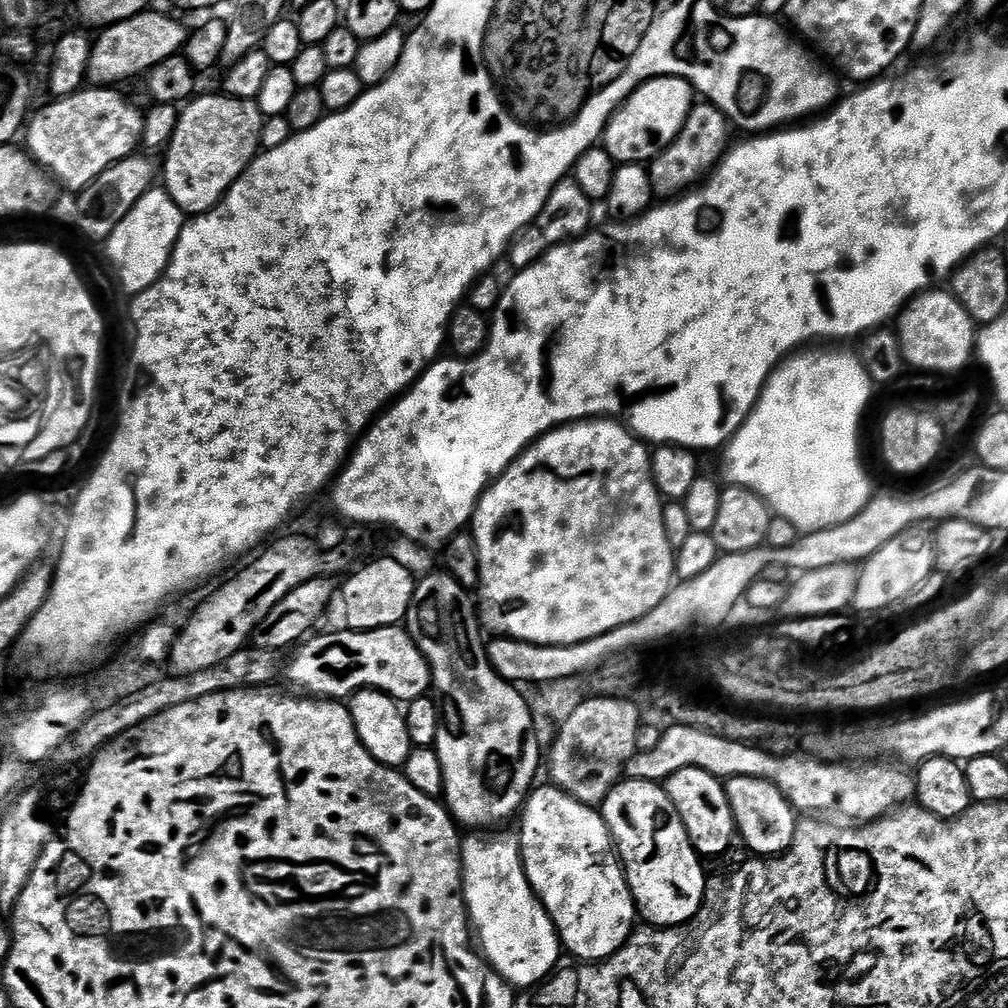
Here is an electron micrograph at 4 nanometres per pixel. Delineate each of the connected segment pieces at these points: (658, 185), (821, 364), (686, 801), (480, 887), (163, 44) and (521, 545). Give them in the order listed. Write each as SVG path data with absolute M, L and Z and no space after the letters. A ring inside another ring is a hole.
M693 103L680 133L672 139L671 144L660 151L655 160L647 165L653 193L660 198L675 197L693 185L698 176L703 177L705 173L714 168L729 143L728 128L730 129L728 117L718 111L713 104Z
M800 350L782 361L764 384L764 389L756 399L756 405L752 408L750 415L744 419L744 425L736 431L736 435L728 441L728 476L733 485L741 488L749 488L754 494L758 494L768 503L775 515L786 518L796 527L797 533L813 532L814 530L826 530L830 526L838 526L842 522L850 522L858 510L862 510L872 499L874 489L860 465L860 419L872 400L874 385L862 366L859 355L848 352L808 352L812 350Z
M697 768L678 770L678 774L670 774L670 778L662 784L686 826L686 834L691 838L692 845L704 858L720 855L723 857L733 847L738 836L736 819L730 810L724 786L725 781L721 777Z
M476 830L473 836L465 835L461 839L460 871L464 906L475 943L476 940L480 943L479 951L483 959L513 989L531 990L545 983L557 971L556 963L562 957L562 945L550 914L542 906L524 873L519 835L515 831L496 831L500 830Z
M145 10L143 12L140 12L138 15L132 17L132 18L126 18L122 22L118 22L117 24L110 24L107 25L103 29L104 32L101 34L99 37L98 35L95 37L94 43L92 45L92 53L90 54L90 62L88 63L88 74L87 74L87 79L91 81L93 85L96 86L116 86L119 85L118 82L119 80L126 80L130 76L136 75L138 72L140 74L146 74L149 69L153 68L154 66L158 66L158 62L162 62L166 58L170 58L171 56L177 55L183 49L184 43L188 41L188 37L190 35L189 29L186 27L185 29L183 28L182 25L179 24L178 21L175 20L174 17L172 16L163 16L162 13L160 12L152 12L153 10Z
M589 418L557 426L528 445L523 454L497 480L488 485L484 495L477 502L476 512L470 521L470 535L476 541L480 567L478 619L487 631L489 628L497 637L531 644L581 644L650 614L650 610L654 610L654 606L658 606L658 602L666 598L666 594L674 586L676 553L670 542L666 542L666 526L662 526L665 501L652 481L650 448L639 444L632 435L629 429L612 418Z

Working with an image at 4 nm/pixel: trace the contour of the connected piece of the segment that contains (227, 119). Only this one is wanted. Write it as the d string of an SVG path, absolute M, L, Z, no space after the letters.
M197 95L179 109L172 141L163 153L165 154L163 187L189 217L202 216L216 207L232 187L232 183L244 175L245 170L256 159L262 148L260 135L266 118L260 113L260 105L255 100L239 100L237 96L219 95L200 97Z

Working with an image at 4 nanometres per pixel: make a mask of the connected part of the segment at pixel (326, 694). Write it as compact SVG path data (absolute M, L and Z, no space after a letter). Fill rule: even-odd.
M403 627L375 628L369 632L343 631L309 635L291 653L288 680L304 691L301 693L316 698L348 698L365 688L375 688L397 702L409 702L429 695L432 671L422 650Z

